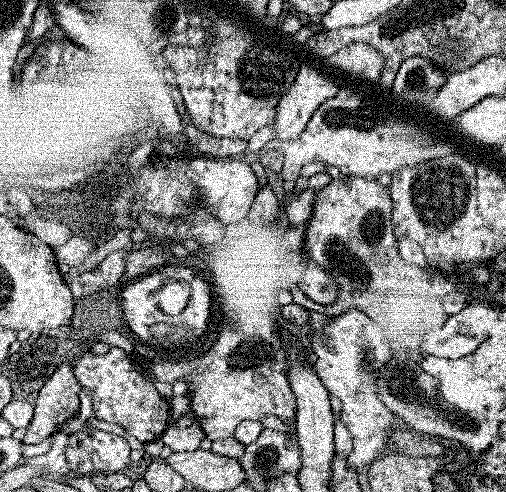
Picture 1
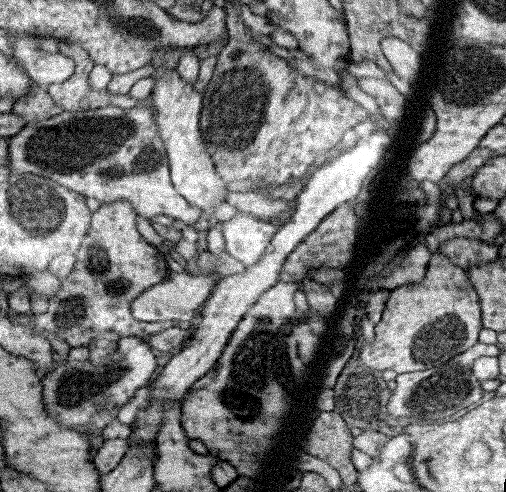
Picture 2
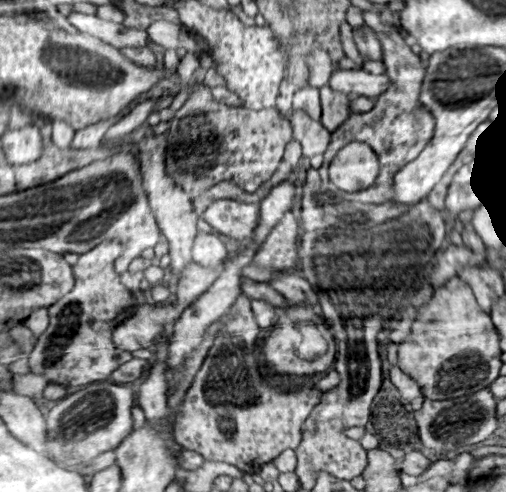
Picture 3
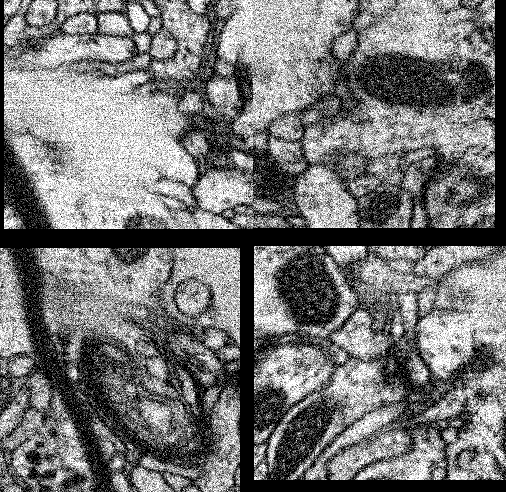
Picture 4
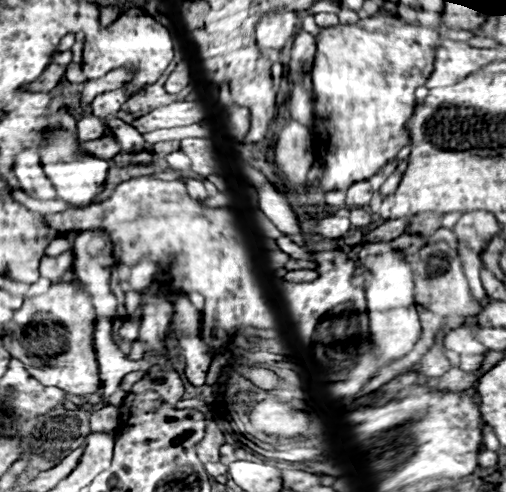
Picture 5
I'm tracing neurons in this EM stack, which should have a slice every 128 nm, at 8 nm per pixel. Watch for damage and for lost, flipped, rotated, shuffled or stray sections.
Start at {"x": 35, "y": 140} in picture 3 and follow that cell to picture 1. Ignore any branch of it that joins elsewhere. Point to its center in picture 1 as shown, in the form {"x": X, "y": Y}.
{"x": 501, "y": 76}

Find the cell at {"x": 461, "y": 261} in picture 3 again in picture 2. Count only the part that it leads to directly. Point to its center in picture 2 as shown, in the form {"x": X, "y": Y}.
{"x": 485, "y": 227}

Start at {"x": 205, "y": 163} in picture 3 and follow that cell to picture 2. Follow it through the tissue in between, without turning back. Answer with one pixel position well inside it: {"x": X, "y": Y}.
{"x": 261, "y": 125}

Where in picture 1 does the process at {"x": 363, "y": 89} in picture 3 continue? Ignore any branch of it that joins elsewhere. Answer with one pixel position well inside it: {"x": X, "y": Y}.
{"x": 42, "y": 20}

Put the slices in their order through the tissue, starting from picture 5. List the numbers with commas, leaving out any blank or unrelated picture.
5, 4, 1, 2, 3

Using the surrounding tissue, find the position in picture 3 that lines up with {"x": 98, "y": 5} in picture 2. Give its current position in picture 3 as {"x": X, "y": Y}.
{"x": 56, "y": 51}

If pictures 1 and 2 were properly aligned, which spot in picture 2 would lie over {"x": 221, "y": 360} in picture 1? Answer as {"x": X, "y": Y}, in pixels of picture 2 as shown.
{"x": 256, "y": 405}

